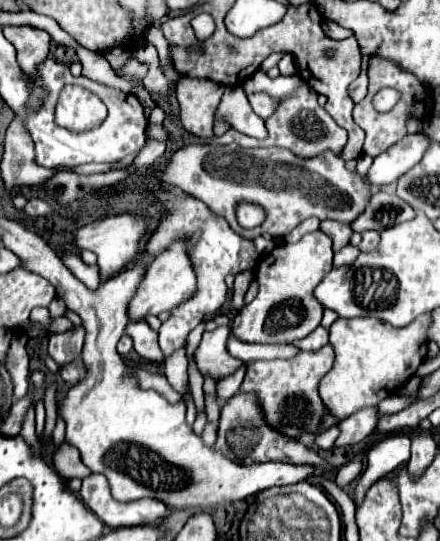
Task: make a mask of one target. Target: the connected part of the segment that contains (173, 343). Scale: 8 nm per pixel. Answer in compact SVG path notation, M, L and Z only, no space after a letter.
M161 194L161 200L165 200L165 210L163 212L171 212L171 216L167 216L167 220L163 220L163 224L159 224L159 232L155 232L155 236L149 240L147 244L147 252L149 254L159 254L163 248L167 248L167 244L171 244L177 238L189 238L189 252L193 258L193 268L197 274L197 294L183 302L181 306L171 310L169 320L163 322L163 326L159 328L159 346L163 350L163 356L171 356L175 350L185 346L185 338L187 334L203 322L203 318L209 312L217 312L227 296L227 286L225 286L225 276L233 274L237 276L243 270L249 270L255 266L257 260L257 250L253 246L251 240L235 234L227 220L223 216L215 216L209 212L209 208L201 202L195 200L193 196L173 196L173 194Z

